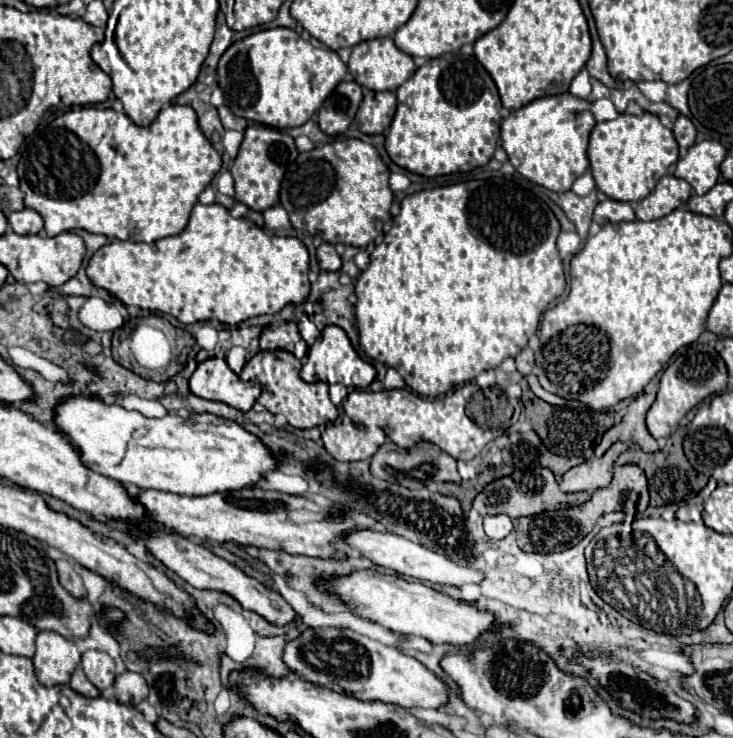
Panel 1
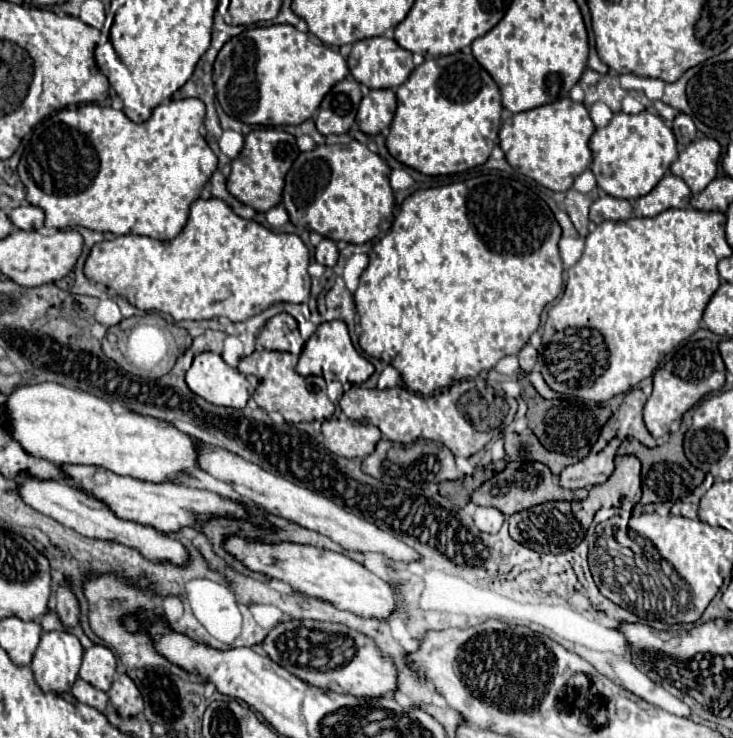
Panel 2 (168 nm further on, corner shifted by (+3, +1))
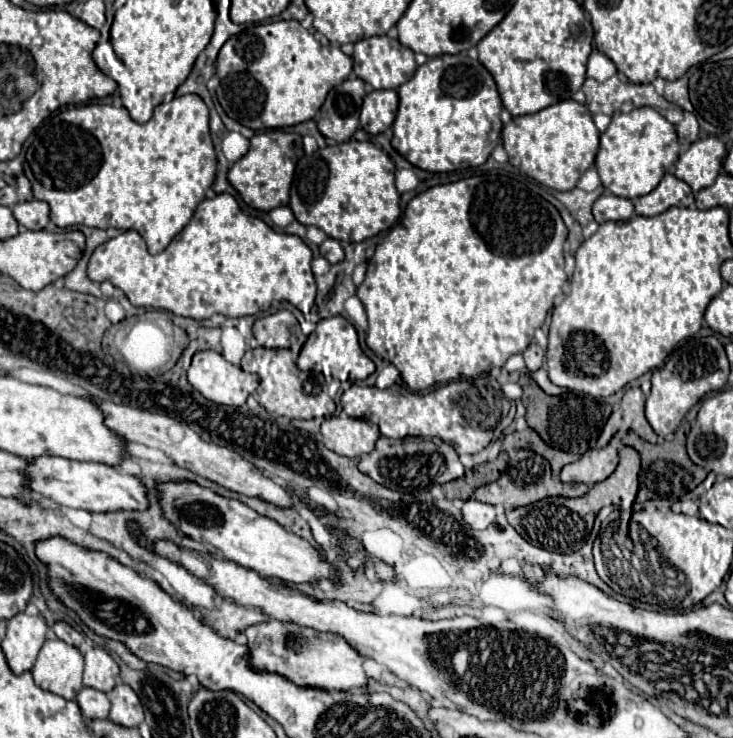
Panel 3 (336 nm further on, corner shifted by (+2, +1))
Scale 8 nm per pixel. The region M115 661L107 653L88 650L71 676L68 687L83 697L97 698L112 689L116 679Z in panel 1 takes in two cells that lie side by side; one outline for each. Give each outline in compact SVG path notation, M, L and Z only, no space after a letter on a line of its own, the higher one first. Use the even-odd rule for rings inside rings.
M88 650L82 653L82 661L80 664L81 668L87 676L87 679L102 691L102 693L107 692L112 689L112 685L116 679L116 666L115 661L107 653Z
M81 666L76 667L70 682L68 683L68 687L71 687L75 693L83 695L83 697L97 698L104 695L102 691L99 691L99 689L87 679Z

